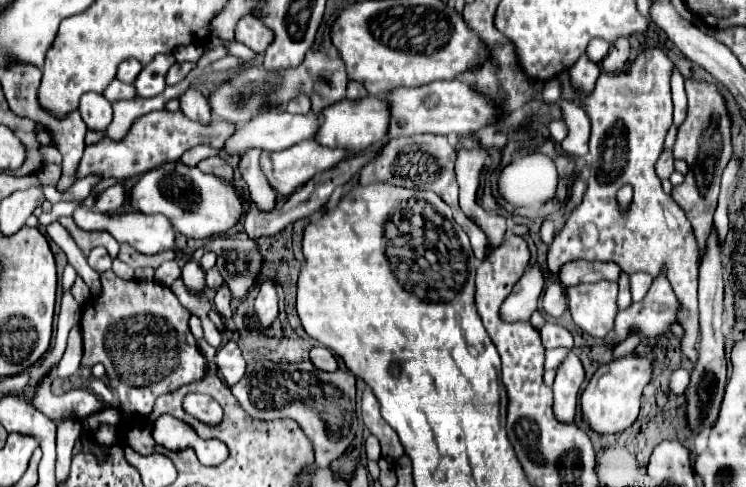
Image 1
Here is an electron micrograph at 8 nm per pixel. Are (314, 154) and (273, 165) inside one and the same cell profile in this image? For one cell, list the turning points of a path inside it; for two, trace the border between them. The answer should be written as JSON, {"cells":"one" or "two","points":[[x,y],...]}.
{"cells":"one","points":[[294,158]]}

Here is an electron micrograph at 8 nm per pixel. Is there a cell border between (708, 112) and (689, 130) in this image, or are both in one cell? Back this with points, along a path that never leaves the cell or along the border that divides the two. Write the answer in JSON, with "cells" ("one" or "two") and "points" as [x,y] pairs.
{"cells":"one","points":[[700,125]]}

